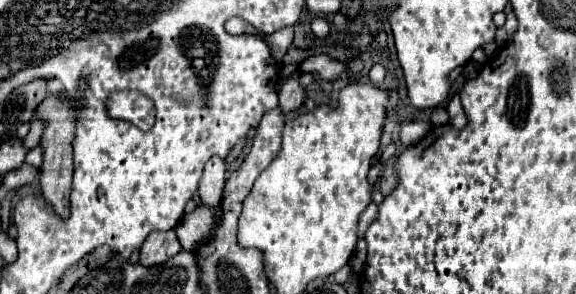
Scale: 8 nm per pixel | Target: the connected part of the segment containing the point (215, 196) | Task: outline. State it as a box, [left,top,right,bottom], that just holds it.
[199,157,227,207]

